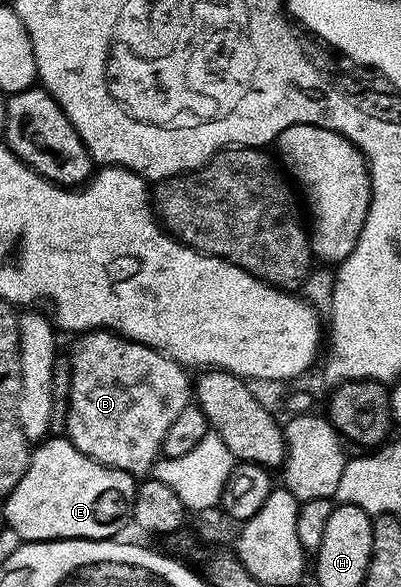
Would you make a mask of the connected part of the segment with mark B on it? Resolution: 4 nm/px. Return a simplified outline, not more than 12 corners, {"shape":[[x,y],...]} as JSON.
{"shape":[[108,329],[68,356],[67,439],[145,475],[192,400],[183,365]]}

